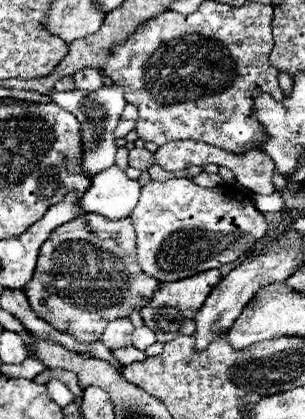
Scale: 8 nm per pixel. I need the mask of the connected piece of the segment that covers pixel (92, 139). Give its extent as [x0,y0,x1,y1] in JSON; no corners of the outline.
[47,84,125,176]

